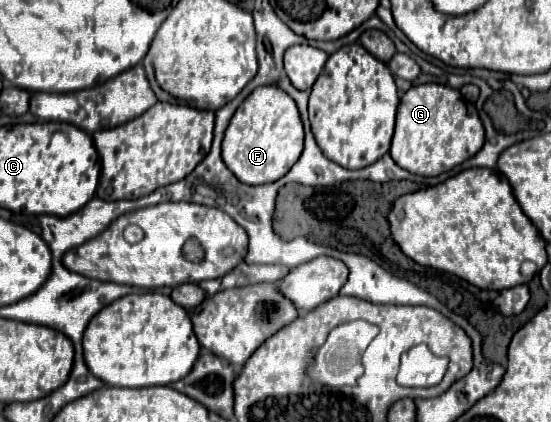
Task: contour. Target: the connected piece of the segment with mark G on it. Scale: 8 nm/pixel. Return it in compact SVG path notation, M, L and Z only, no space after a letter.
M418 84L400 98L390 156L408 172L438 176L472 158L482 144L484 126L476 110L456 88L444 84Z

